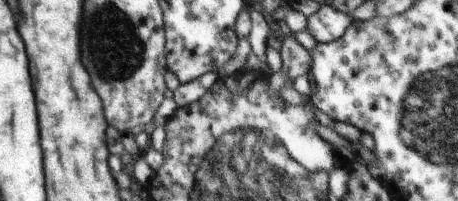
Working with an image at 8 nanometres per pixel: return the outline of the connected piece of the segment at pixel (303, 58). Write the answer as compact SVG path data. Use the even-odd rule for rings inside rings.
M286 30L286 33L280 51L282 71L287 71L295 80L296 77L310 73L313 59L309 50L298 43L294 33L289 30Z

